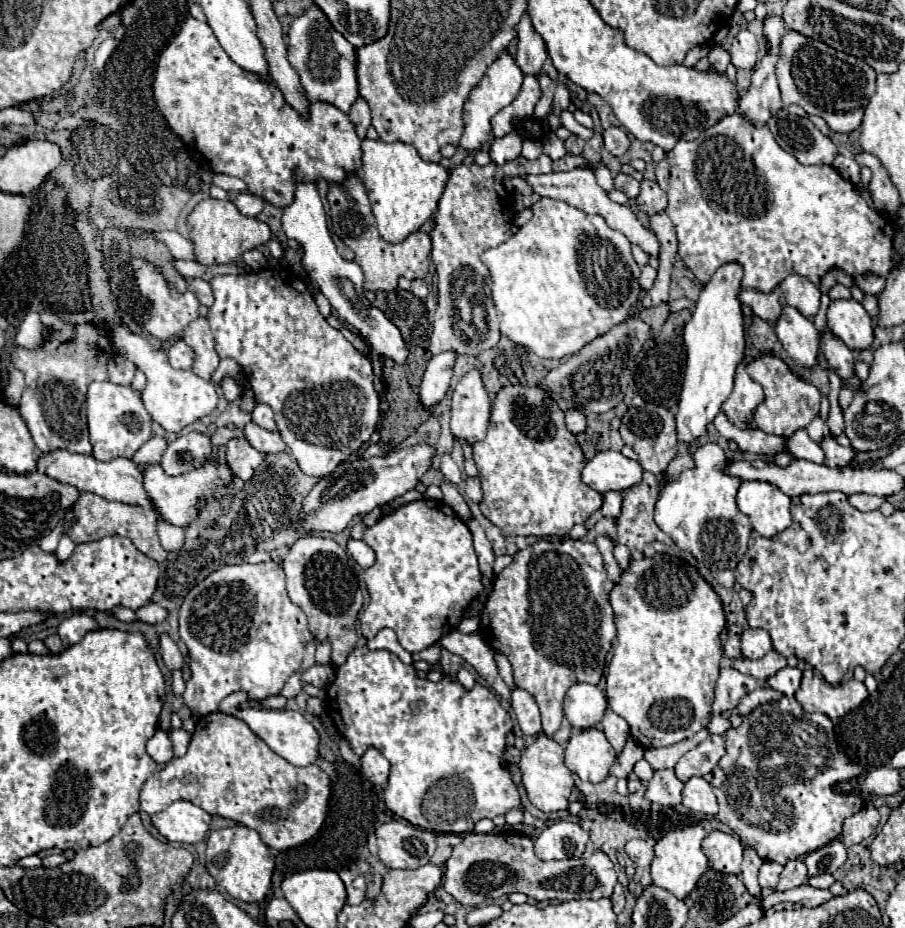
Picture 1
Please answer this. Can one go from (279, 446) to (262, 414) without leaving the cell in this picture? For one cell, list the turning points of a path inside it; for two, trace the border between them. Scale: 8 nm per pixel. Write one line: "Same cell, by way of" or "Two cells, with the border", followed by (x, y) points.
Two cells, with the border (252, 421), (258, 424), (258, 426), (266, 428), (266, 430), (269, 431), (276, 431), (277, 429)

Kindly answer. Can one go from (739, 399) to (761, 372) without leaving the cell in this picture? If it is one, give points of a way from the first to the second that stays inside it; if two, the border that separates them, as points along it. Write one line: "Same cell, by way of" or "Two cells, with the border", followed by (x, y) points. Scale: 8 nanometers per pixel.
Two cells, with the border (749, 363), (747, 367), (748, 374), (758, 384), (762, 385), (765, 394), (764, 402), (756, 408), (752, 422), (753, 429)

